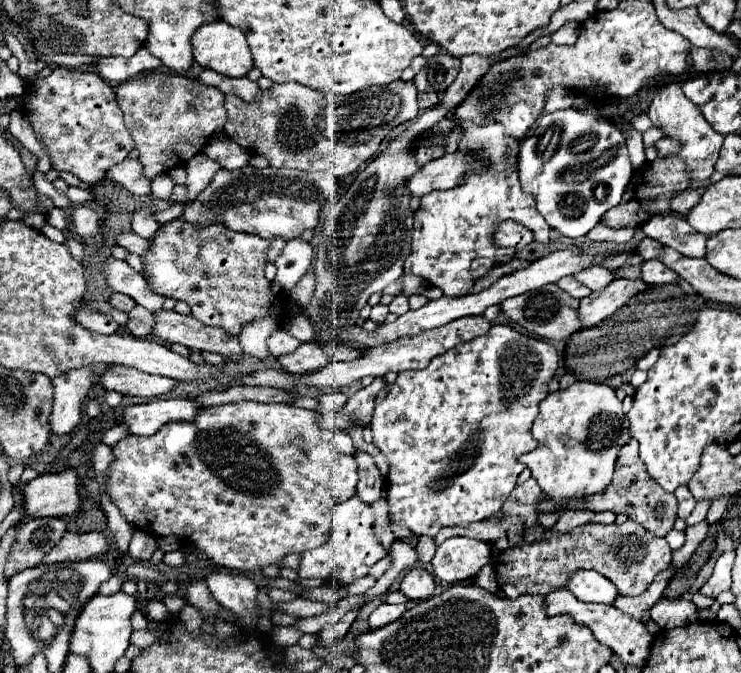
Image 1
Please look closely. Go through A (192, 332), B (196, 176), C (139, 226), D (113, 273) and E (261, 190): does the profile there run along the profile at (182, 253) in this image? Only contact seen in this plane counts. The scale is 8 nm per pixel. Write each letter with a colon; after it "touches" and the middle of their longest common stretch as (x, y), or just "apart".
A: touches (213, 326)
B: apart
C: touches (155, 232)
D: touches (150, 287)
E: touches (226, 226)

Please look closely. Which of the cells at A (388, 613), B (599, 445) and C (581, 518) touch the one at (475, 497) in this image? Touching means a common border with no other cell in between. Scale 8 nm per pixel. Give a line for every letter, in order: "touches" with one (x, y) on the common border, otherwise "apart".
A: apart
B: touches (531, 434)
C: apart

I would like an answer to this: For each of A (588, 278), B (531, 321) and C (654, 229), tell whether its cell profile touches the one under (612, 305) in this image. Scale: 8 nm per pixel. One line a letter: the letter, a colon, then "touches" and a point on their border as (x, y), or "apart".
A: touches (604, 289)
B: touches (578, 315)
C: apart

